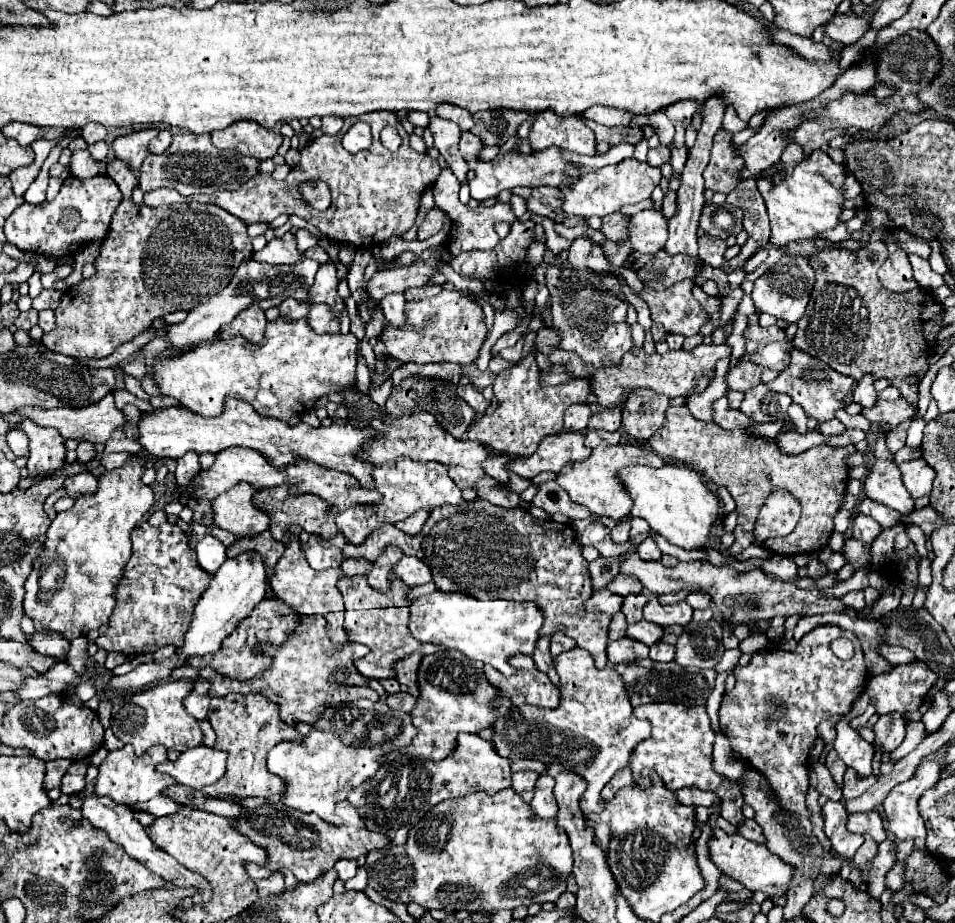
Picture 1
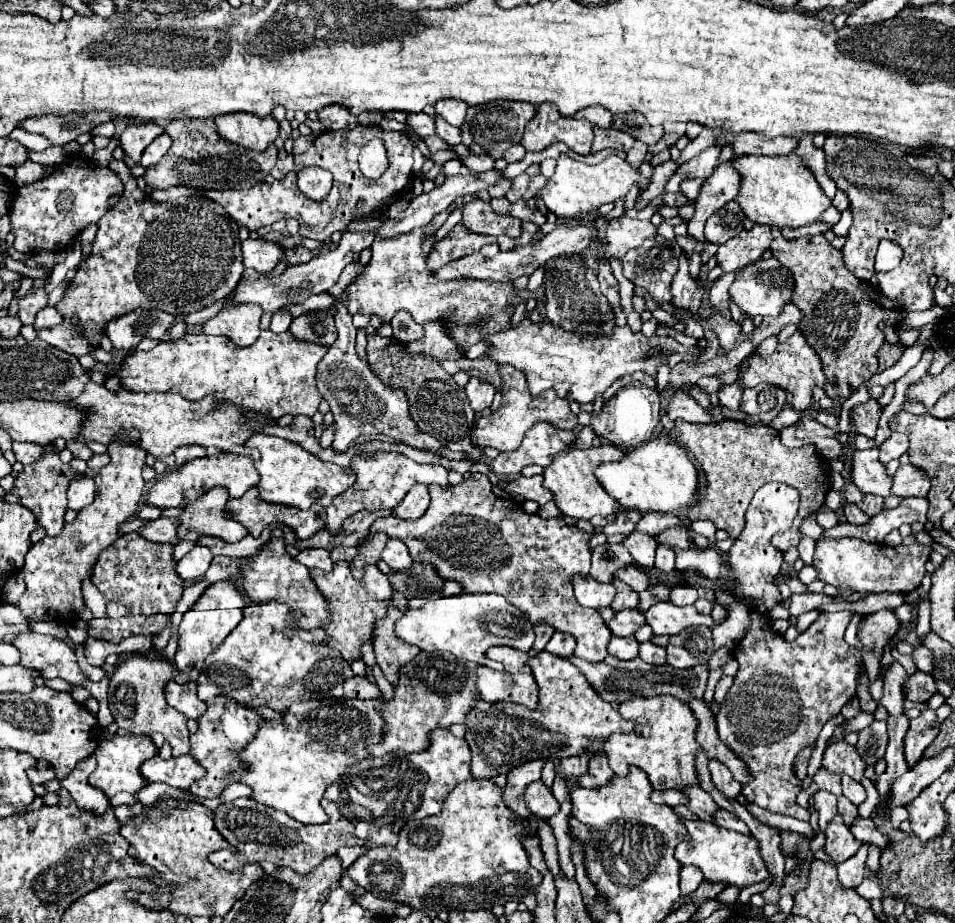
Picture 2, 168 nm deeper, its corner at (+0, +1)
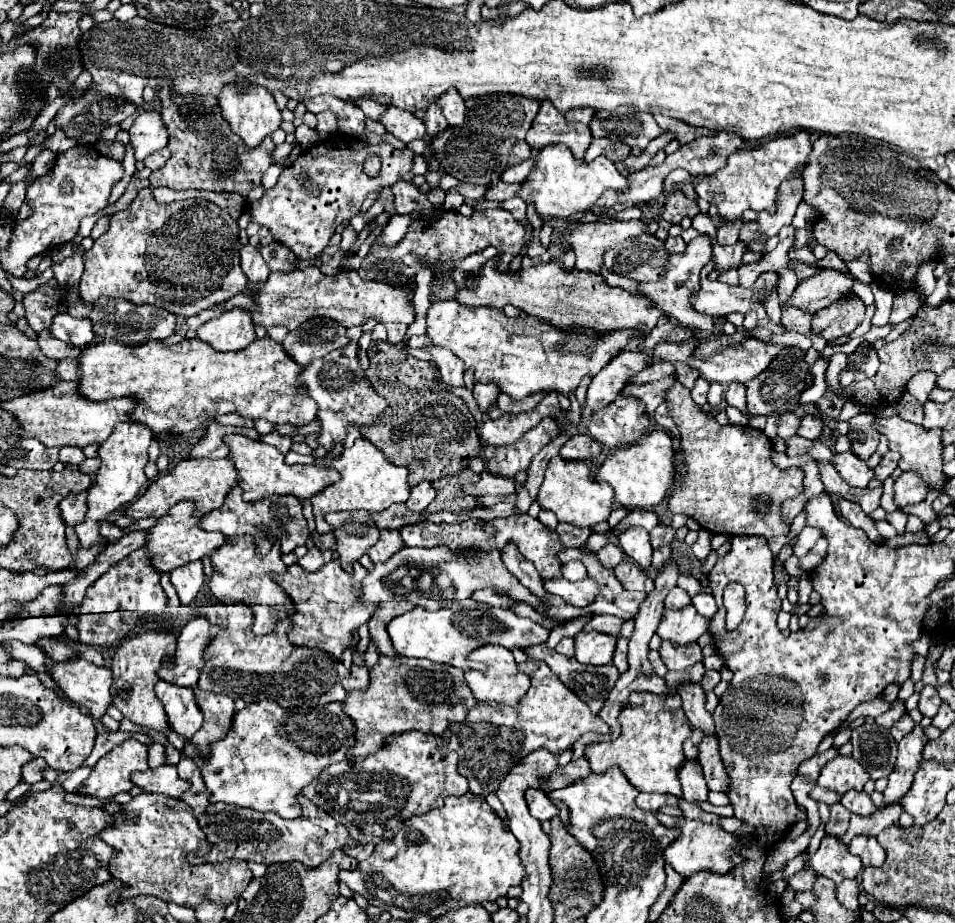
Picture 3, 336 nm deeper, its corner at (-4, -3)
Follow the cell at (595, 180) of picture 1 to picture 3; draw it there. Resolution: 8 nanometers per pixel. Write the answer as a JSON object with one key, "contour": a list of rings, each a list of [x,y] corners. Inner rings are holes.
{"contour":[[[549,145],[535,155],[537,167],[525,179],[519,197],[525,201],[533,201],[539,215],[553,215],[567,219],[575,213],[589,211],[589,207],[607,191],[625,191],[627,177],[617,171],[617,167],[607,157],[597,157],[591,163],[583,159],[575,159],[573,153],[565,145]]]}

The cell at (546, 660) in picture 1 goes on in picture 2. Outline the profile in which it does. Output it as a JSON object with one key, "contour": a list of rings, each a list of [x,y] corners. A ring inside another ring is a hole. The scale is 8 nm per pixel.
{"contour":[[[537,623],[535,625],[535,643],[533,643],[533,649],[531,651],[537,651],[537,649],[545,649],[547,641],[551,639],[551,635],[555,633],[555,629],[547,623]]]}

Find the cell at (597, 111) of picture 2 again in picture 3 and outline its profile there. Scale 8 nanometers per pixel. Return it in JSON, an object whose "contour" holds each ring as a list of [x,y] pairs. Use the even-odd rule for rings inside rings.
{"contour":[[[579,107],[579,109],[573,109],[571,113],[565,113],[565,117],[567,117],[567,121],[579,121],[579,123],[585,123],[585,125],[589,125],[591,123],[591,119],[595,117],[595,109],[589,109],[589,107]]]}

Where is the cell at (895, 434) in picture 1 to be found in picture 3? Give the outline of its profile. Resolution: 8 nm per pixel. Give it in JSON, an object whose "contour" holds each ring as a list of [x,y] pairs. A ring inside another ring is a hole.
{"contour":[[[887,451],[887,455],[881,459],[881,463],[875,467],[875,479],[885,481],[899,465],[899,453],[895,451]]]}

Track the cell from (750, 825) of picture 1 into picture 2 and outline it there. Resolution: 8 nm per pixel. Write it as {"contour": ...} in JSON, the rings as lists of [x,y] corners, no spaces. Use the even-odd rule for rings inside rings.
{"contour":[[[717,809],[717,813],[713,815],[713,823],[719,825],[719,827],[723,827],[723,829],[739,831],[739,833],[743,833],[743,835],[749,833],[749,827],[747,827],[741,819],[737,819],[733,813],[729,813],[727,809]]]}

